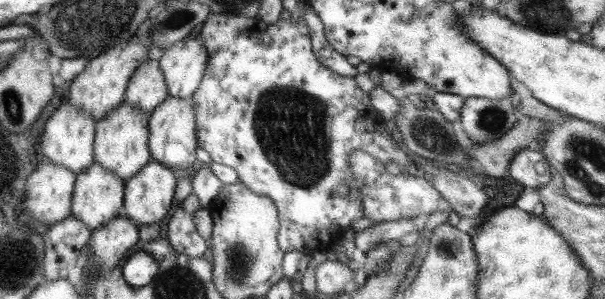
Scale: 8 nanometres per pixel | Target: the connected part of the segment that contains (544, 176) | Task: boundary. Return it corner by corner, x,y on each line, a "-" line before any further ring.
523,148
509,161
508,176
520,186
533,190
542,188
550,180
551,168
539,150

